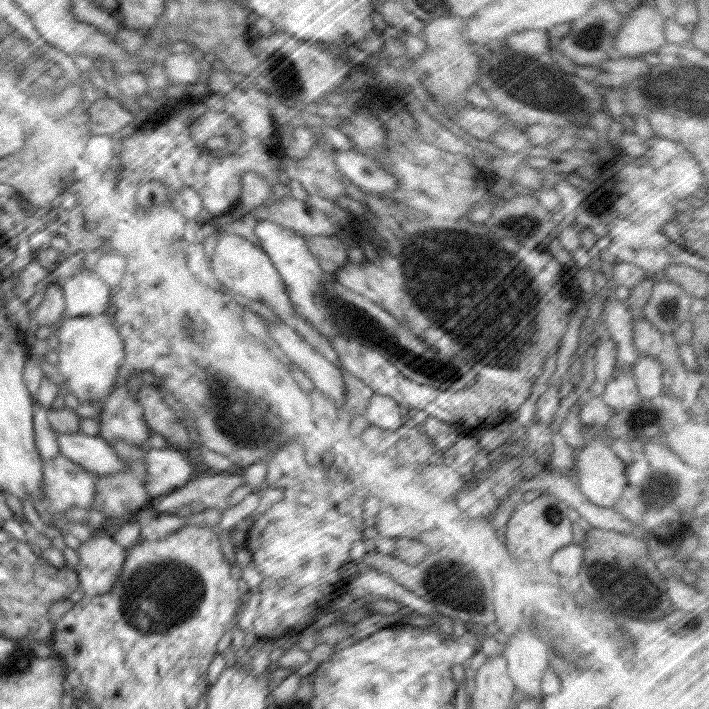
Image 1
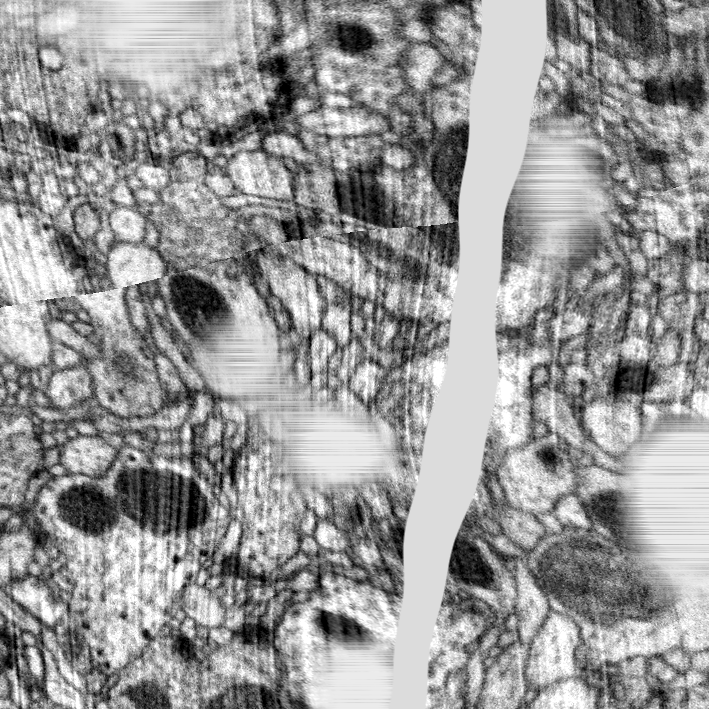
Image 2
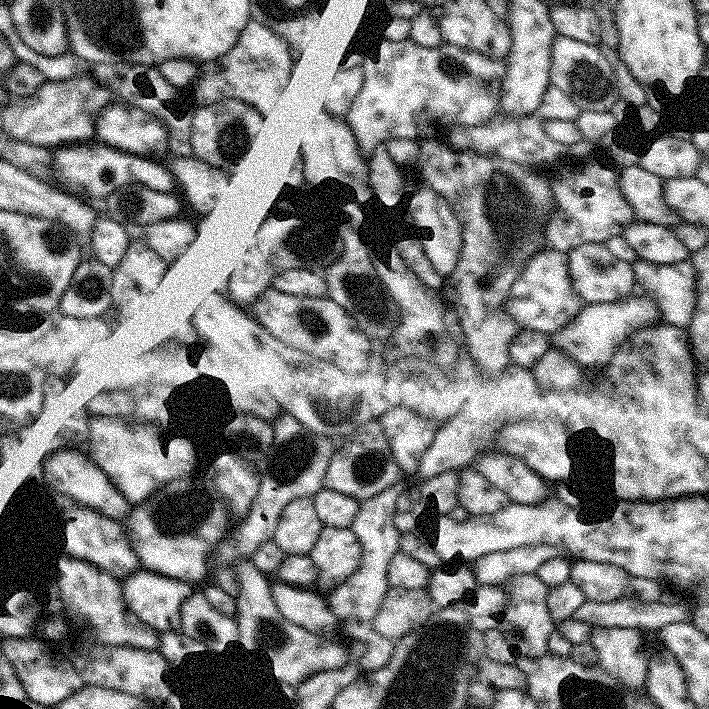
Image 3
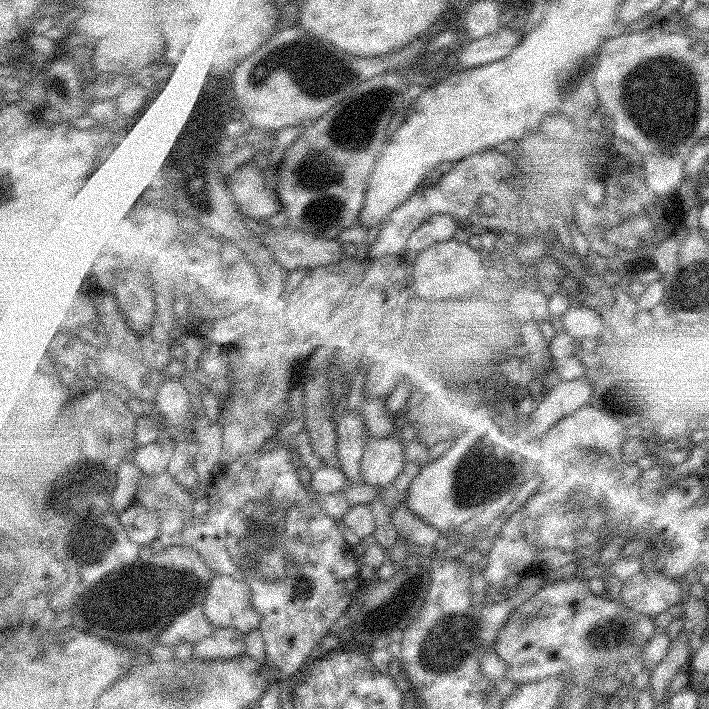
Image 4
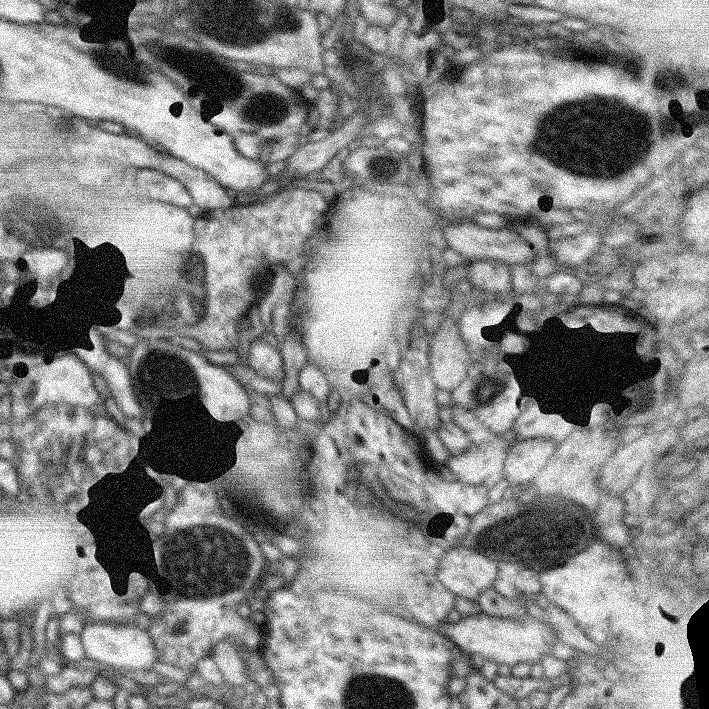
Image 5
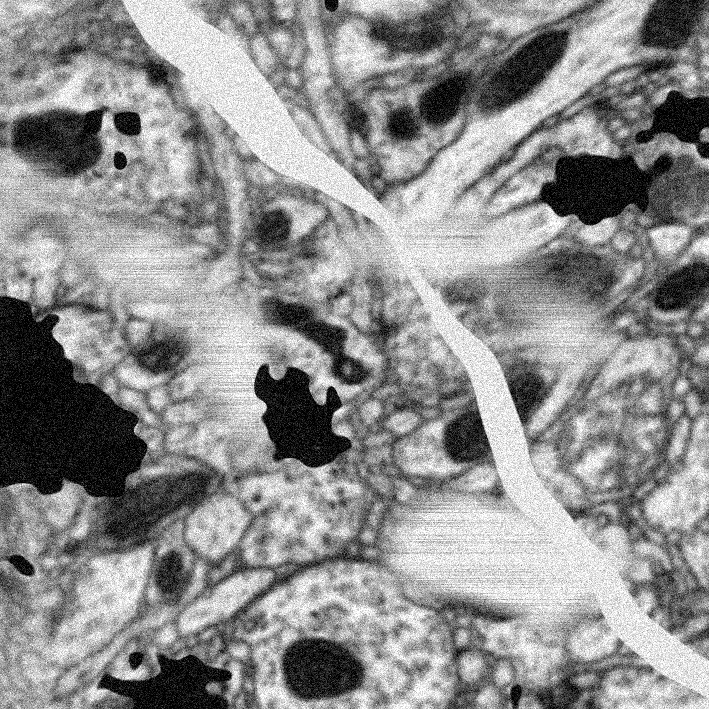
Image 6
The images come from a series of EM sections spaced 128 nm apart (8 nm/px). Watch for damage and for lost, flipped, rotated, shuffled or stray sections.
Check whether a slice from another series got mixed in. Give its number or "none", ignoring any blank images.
3

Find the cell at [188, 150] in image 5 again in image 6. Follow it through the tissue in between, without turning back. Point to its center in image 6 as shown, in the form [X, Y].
[540, 76]

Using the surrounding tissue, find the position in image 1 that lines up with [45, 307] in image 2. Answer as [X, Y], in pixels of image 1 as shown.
[27, 394]

